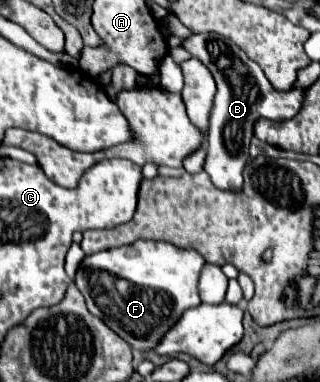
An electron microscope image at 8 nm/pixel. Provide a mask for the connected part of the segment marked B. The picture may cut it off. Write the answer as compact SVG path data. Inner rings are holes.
M194 34L182 44L194 58L198 58L212 72L216 80L214 108L210 114L210 128L206 134L208 154L204 170L210 174L212 184L220 190L240 190L242 188L242 168L248 162L248 144L254 134L254 124L260 118L268 120L288 120L298 114L304 102L304 88L294 88L290 92L276 92L266 80L262 68L254 64L236 44L218 34Z

